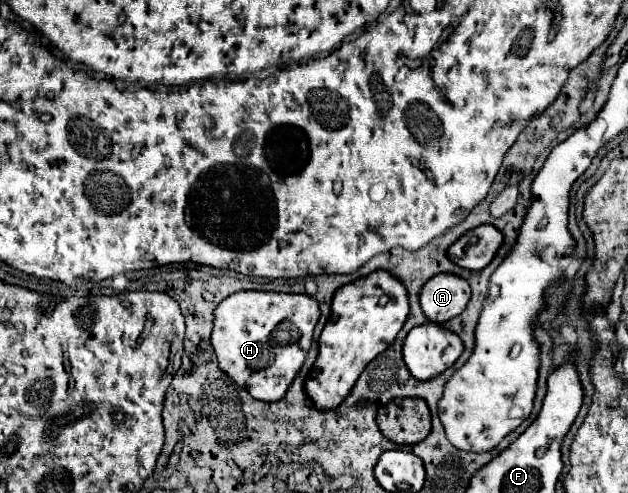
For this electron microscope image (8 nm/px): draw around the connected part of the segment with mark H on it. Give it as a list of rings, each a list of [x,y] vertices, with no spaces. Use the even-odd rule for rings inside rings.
[[[237,291],[223,299],[213,315],[211,347],[215,349],[219,369],[247,389],[253,399],[283,399],[311,347],[313,329],[319,321],[317,301],[299,293]]]

